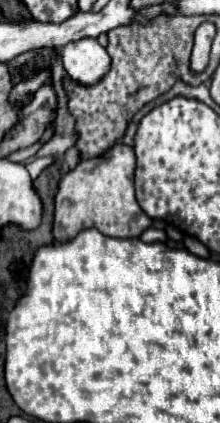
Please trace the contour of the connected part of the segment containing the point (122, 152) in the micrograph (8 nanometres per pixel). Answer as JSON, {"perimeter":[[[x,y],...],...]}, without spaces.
{"perimeter":[[[114,144],[102,156],[80,160],[74,170],[64,174],[56,192],[54,240],[72,240],[80,230],[94,226],[106,236],[138,238],[152,224],[152,220],[134,198],[134,166],[134,150],[124,144]]]}

